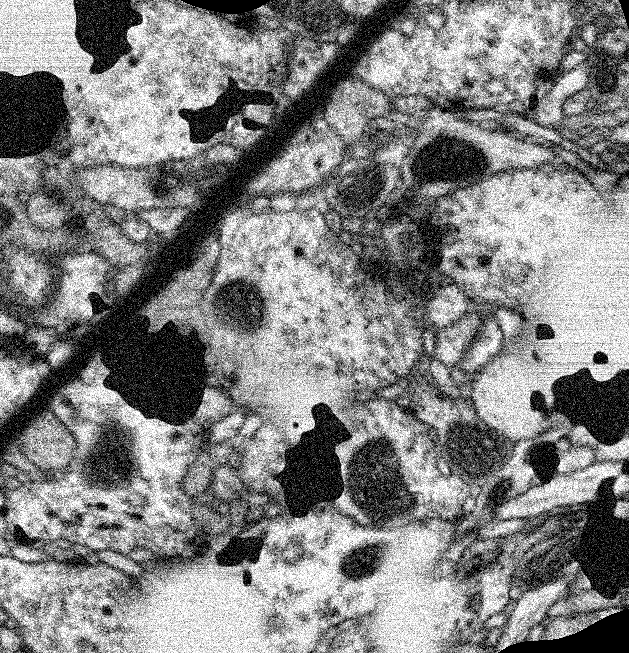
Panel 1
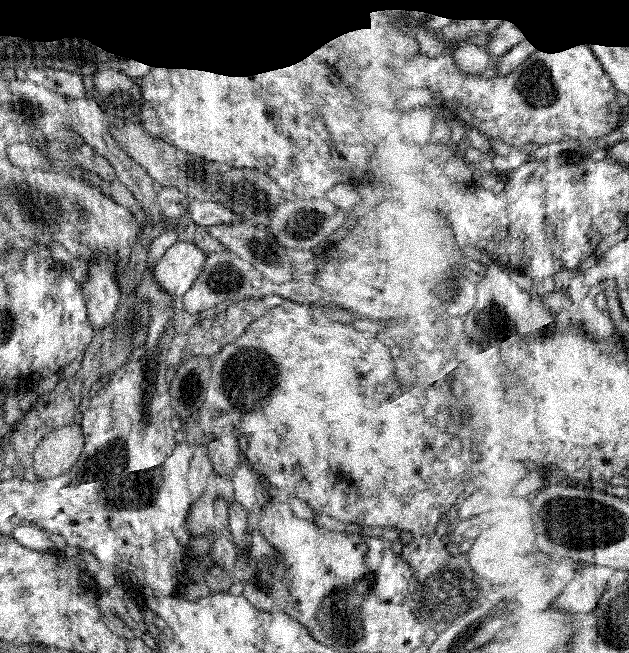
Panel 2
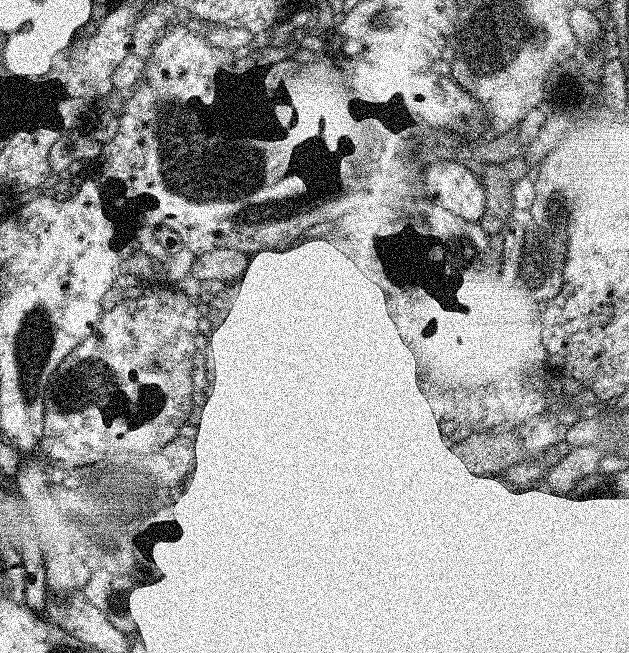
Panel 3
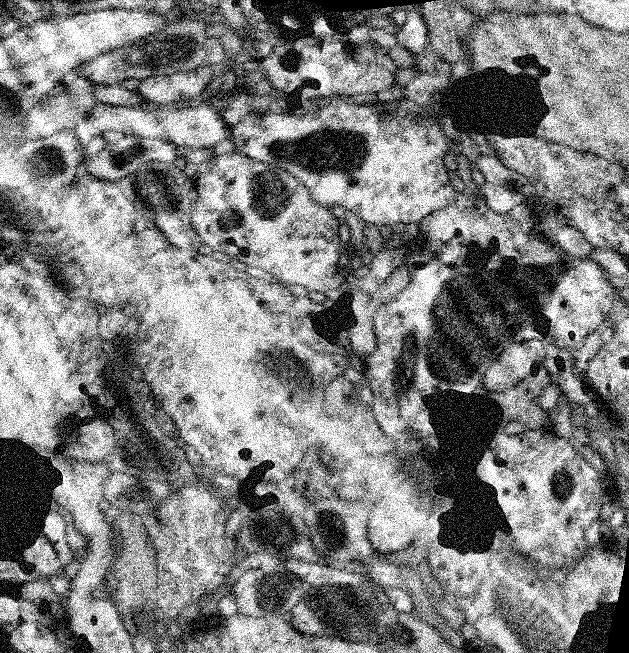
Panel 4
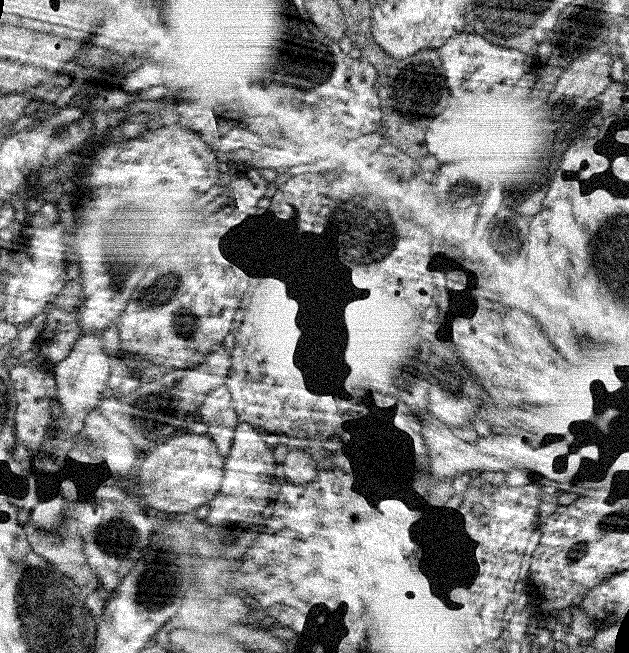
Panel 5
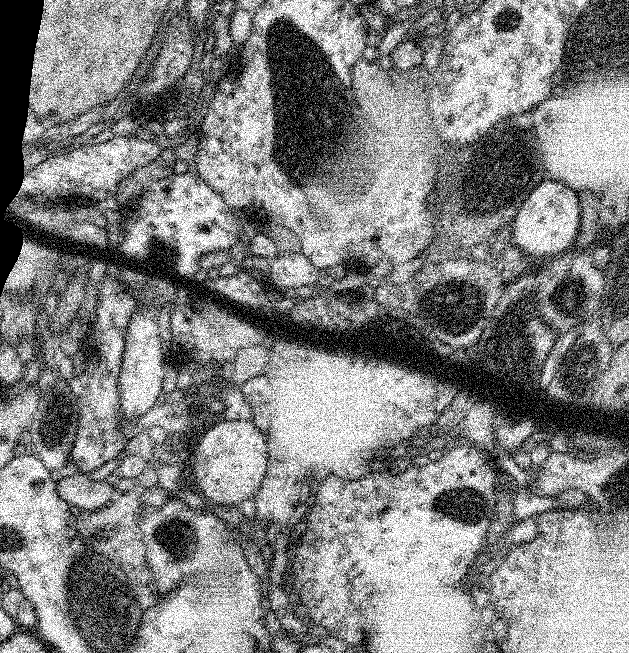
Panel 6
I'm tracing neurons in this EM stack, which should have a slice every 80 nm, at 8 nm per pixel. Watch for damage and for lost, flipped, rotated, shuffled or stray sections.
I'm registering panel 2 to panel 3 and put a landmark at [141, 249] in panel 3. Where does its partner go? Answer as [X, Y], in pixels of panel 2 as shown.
[218, 556]

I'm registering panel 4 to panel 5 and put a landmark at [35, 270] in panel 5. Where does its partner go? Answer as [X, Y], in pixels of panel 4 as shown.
[326, 75]

